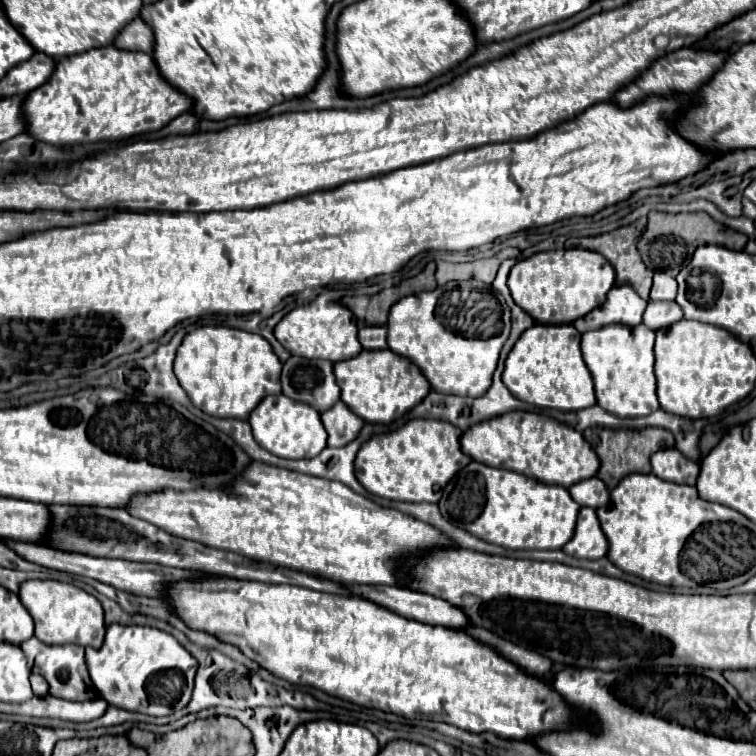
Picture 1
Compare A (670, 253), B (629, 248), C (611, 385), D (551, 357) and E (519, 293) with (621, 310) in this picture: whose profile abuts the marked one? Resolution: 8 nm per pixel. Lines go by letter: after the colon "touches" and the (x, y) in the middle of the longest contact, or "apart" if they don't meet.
A: apart
B: touches (633, 289)
C: touches (611, 324)
D: touches (577, 328)
E: touches (596, 307)

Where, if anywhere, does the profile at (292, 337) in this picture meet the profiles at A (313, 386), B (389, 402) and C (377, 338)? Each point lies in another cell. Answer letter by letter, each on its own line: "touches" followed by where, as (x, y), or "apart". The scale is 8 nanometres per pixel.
A: touches (312, 358)
B: touches (349, 358)
C: touches (359, 340)

